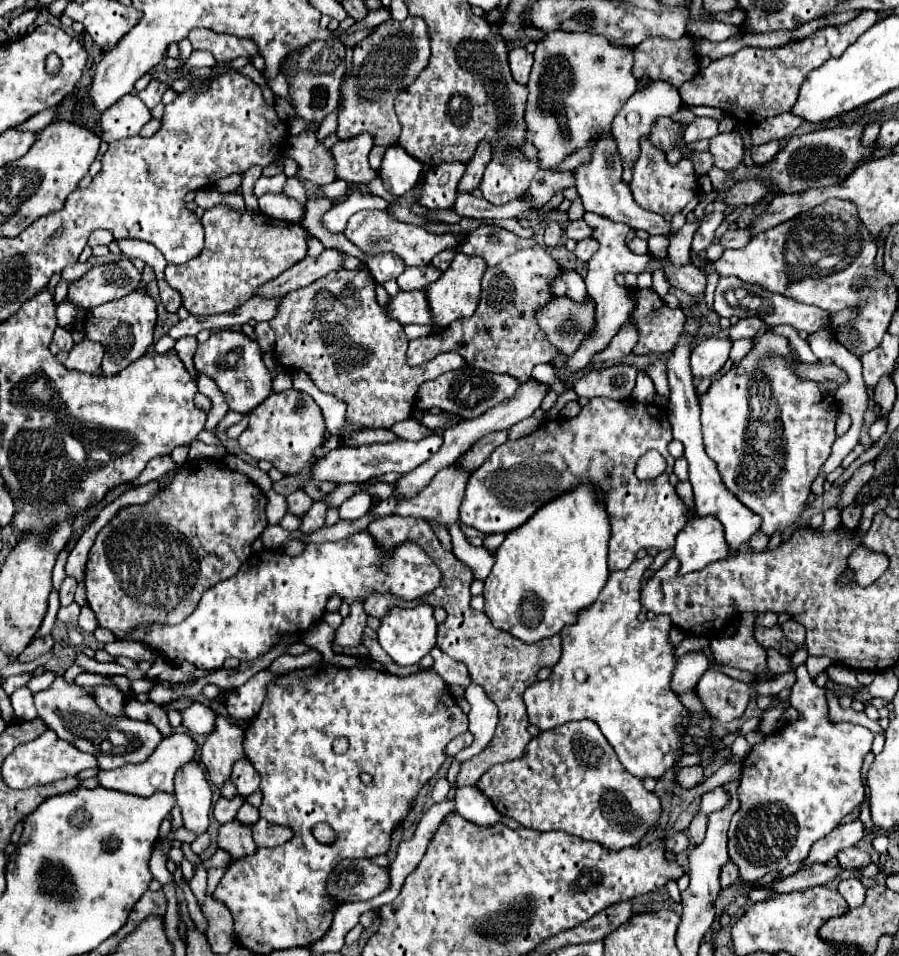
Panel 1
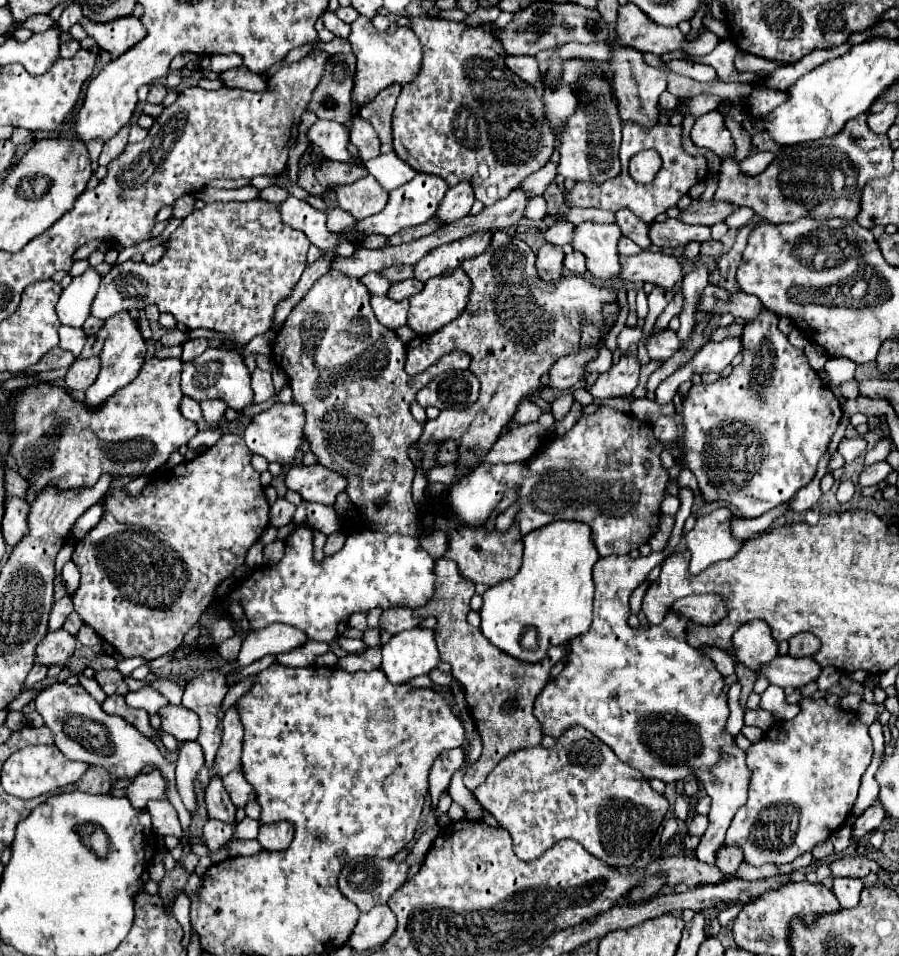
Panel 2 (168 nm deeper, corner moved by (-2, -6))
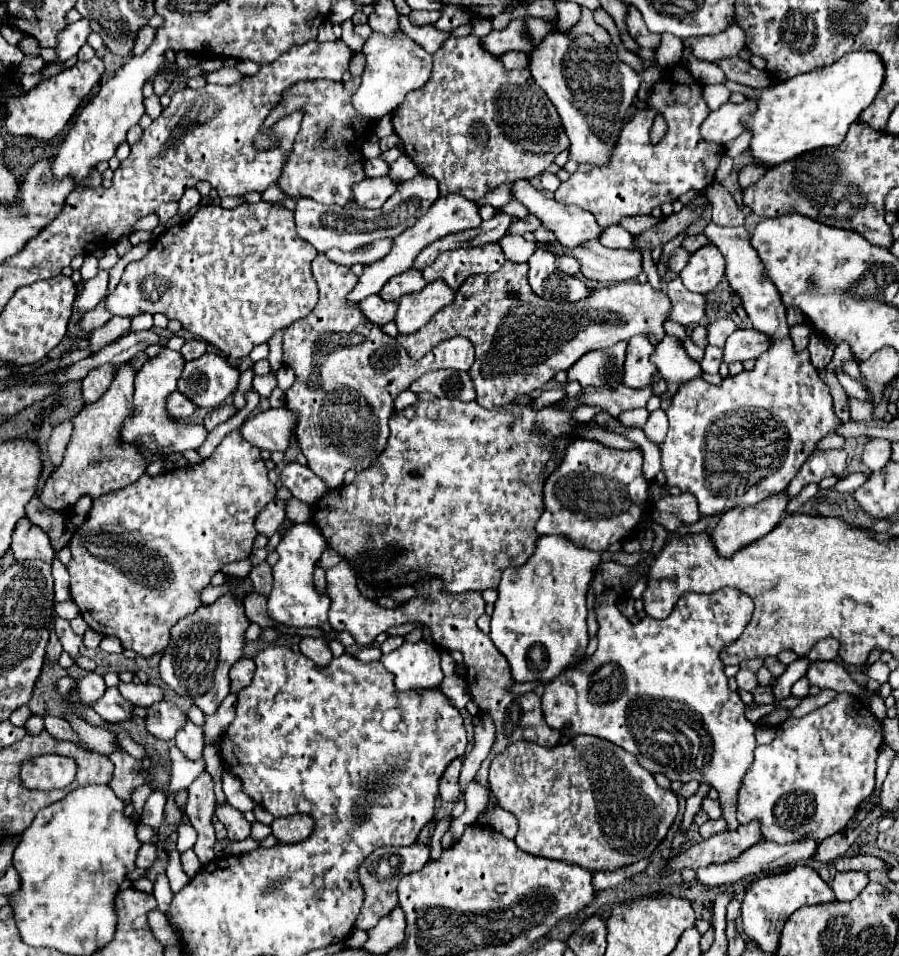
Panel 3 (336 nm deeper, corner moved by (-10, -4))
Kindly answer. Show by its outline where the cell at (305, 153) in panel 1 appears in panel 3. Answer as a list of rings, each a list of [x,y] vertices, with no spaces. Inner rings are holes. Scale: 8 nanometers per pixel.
[[[378,156],[378,158],[366,160],[364,170],[366,170],[366,176],[368,176],[368,178],[376,178],[376,176],[388,176],[390,166],[382,160],[382,156]]]

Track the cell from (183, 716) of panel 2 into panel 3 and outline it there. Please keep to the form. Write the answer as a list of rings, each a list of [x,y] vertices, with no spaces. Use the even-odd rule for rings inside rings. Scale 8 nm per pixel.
[[[156,702],[146,708],[146,730],[160,740],[172,740],[174,734],[186,722],[186,714],[182,714],[172,702]]]

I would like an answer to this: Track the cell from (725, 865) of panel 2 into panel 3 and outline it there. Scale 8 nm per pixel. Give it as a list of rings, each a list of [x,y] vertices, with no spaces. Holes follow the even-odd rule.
[[[752,820],[748,824],[738,826],[736,830],[726,830],[722,834],[714,834],[712,838],[694,844],[686,852],[682,852],[678,858],[670,860],[668,868],[670,870],[684,870],[684,868],[698,870],[708,864],[726,862],[726,860],[732,860],[734,856],[742,854],[750,846],[758,844],[762,838],[764,836],[760,830],[760,822]]]

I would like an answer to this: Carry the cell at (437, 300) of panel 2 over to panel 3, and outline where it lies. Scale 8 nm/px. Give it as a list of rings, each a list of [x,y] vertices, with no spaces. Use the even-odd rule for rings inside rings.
[[[432,282],[422,292],[402,296],[394,316],[398,332],[412,334],[414,330],[420,330],[438,310],[442,310],[442,306],[450,304],[452,296],[454,290],[442,286],[442,282]]]

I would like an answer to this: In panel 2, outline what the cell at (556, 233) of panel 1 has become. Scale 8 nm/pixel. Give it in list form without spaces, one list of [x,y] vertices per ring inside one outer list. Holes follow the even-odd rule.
[[[544,244],[538,250],[538,272],[544,280],[558,280],[562,276],[562,262],[564,262],[564,252],[560,246],[554,244]]]

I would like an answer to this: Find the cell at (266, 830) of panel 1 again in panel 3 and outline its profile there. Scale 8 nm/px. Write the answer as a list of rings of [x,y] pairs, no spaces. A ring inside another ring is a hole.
[[[294,814],[294,816],[286,816],[286,818],[276,818],[272,824],[272,834],[286,844],[294,844],[294,842],[302,842],[310,836],[310,832],[314,830],[314,820],[306,814]]]

